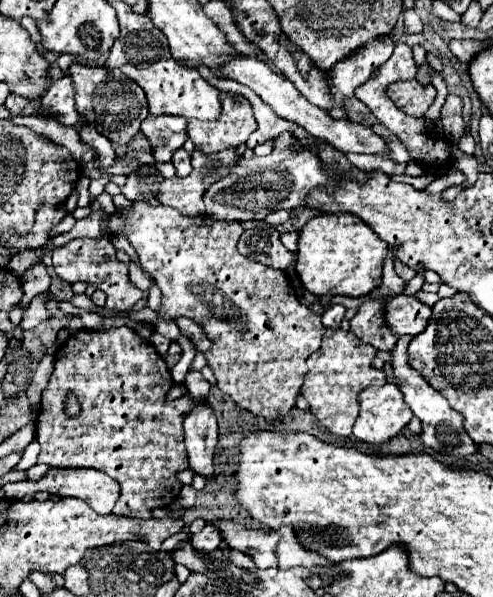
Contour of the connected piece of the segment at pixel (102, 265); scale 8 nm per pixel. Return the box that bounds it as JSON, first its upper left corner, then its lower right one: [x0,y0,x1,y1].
[53,237,143,311]

